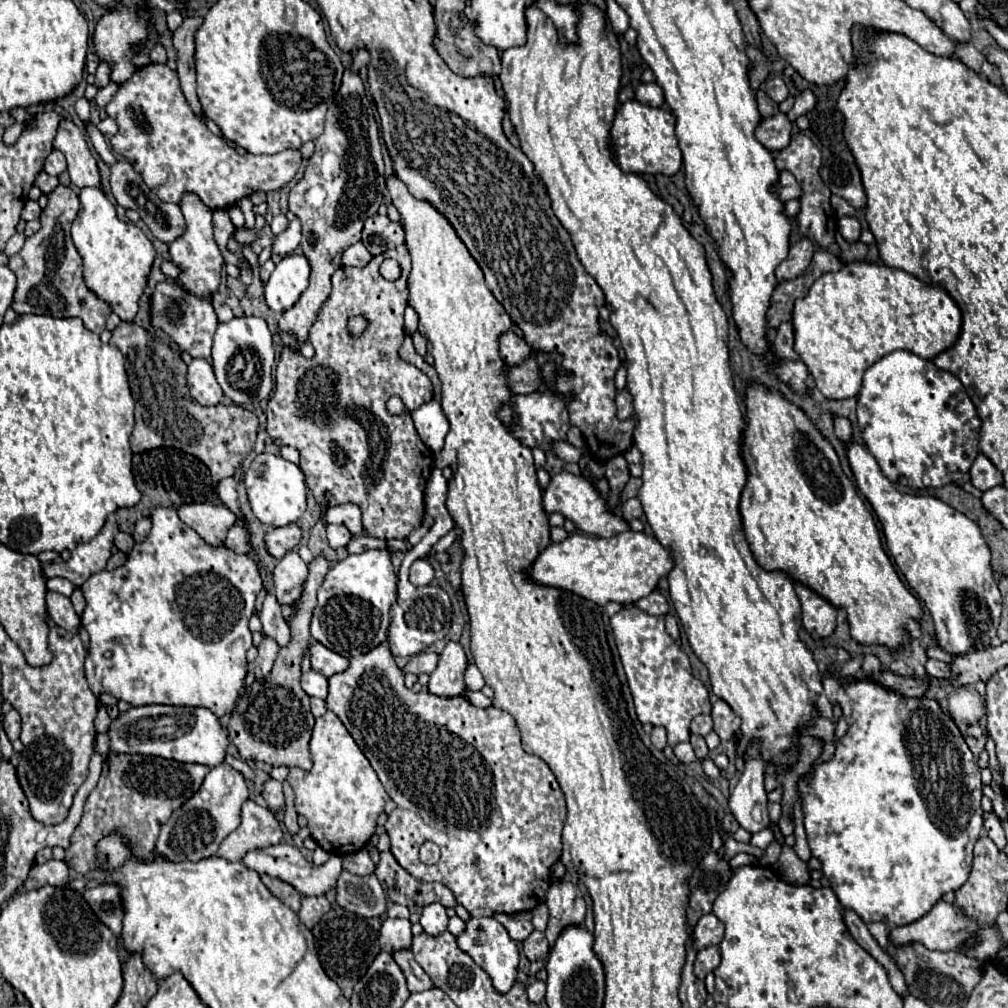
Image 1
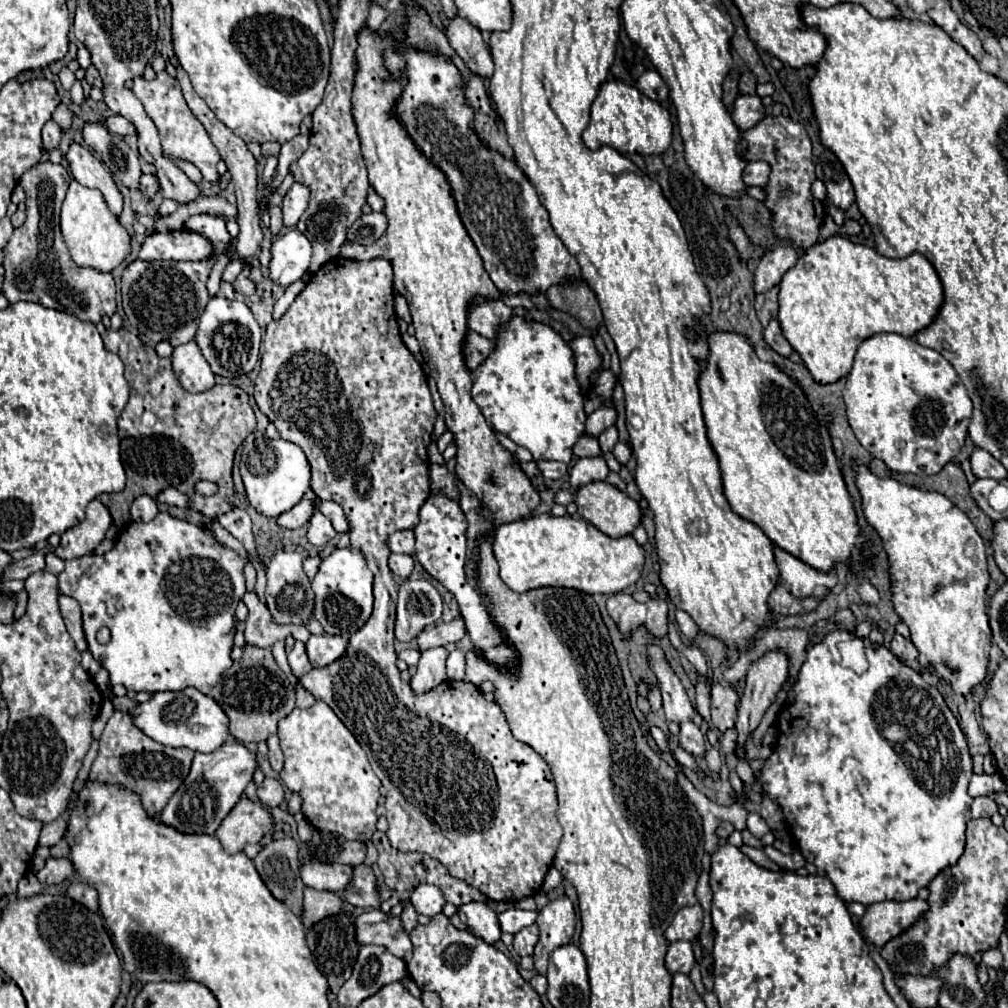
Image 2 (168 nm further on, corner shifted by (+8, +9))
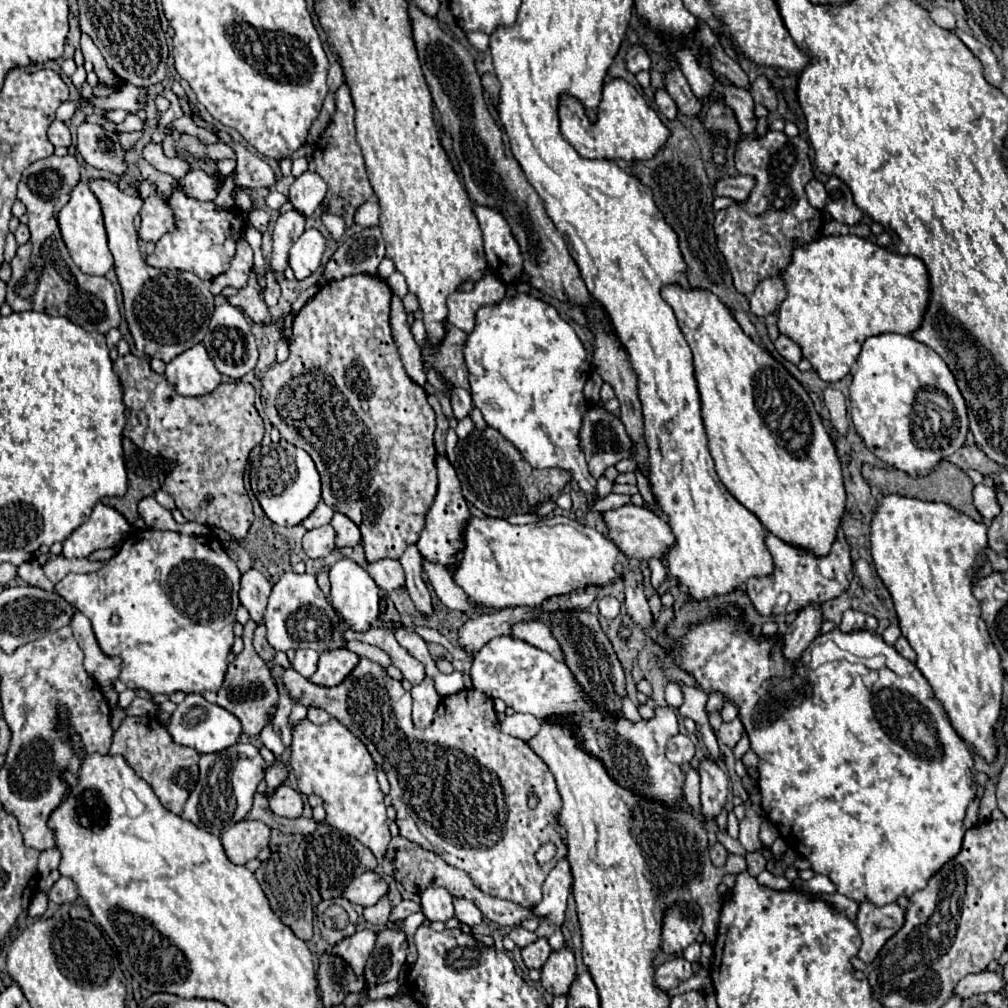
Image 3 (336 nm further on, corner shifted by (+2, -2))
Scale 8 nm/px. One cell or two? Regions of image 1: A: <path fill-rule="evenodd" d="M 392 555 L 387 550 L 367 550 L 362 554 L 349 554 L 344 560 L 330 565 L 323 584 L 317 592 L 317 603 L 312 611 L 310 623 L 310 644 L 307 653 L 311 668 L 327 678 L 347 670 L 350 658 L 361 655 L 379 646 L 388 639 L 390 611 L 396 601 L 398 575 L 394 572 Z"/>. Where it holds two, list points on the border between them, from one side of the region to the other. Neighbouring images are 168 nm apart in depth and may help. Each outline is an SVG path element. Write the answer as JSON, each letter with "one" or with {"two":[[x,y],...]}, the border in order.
{"A":{"two":[[312,639],[317,639],[349,659]]}}

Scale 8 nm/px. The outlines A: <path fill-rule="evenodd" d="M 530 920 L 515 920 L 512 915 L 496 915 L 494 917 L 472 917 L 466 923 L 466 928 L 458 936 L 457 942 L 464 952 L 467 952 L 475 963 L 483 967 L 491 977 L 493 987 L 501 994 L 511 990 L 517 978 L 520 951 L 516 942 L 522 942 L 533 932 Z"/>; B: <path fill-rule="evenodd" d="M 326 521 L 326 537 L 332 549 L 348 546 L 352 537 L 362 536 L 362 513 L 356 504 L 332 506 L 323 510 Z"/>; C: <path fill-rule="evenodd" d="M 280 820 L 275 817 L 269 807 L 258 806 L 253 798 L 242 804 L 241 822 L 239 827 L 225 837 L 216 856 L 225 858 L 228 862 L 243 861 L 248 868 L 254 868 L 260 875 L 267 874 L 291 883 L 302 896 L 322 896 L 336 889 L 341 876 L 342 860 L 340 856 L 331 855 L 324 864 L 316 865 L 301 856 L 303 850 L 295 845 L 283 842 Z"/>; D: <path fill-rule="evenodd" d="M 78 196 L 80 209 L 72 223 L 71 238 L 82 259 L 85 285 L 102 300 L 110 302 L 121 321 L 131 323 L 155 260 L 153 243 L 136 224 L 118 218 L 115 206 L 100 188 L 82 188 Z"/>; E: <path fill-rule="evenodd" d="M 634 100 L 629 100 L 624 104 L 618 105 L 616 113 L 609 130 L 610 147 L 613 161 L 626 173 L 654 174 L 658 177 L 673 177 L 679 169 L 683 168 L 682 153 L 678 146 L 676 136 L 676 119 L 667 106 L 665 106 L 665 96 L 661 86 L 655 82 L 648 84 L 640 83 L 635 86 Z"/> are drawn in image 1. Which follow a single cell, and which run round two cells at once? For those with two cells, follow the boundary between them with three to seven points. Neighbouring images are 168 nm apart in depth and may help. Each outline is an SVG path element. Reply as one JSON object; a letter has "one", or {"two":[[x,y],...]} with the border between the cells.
{"A":{"two":[[495,916],[507,930],[508,935],[516,941]]},"B":{"two":[[326,523],[341,524],[352,536]]},"C":{"two":[[282,842],[251,849],[242,860]]},"D":"one","E":{"two":[[635,99],[655,107],[664,106]]}}

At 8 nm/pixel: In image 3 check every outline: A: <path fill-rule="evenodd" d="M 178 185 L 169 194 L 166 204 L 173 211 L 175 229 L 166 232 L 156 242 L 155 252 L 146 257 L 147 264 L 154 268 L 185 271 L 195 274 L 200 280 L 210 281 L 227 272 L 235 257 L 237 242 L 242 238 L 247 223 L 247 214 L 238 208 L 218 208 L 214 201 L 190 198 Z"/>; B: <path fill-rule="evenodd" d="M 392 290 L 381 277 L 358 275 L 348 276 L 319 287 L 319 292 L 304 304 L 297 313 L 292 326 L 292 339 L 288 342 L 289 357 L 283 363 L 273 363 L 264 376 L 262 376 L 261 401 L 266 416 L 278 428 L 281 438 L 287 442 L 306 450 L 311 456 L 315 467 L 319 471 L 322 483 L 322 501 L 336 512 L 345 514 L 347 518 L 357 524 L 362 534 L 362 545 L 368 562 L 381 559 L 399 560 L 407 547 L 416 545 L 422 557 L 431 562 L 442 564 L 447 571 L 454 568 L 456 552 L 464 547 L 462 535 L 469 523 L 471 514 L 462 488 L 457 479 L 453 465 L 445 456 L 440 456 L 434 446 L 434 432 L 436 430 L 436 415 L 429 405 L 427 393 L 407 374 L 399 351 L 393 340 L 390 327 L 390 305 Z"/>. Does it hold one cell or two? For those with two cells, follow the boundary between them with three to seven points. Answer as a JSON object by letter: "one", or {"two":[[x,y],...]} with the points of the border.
{"A":"one","B":{"two":[[438,455],[435,458],[436,493],[425,514],[425,523],[416,544]]}}

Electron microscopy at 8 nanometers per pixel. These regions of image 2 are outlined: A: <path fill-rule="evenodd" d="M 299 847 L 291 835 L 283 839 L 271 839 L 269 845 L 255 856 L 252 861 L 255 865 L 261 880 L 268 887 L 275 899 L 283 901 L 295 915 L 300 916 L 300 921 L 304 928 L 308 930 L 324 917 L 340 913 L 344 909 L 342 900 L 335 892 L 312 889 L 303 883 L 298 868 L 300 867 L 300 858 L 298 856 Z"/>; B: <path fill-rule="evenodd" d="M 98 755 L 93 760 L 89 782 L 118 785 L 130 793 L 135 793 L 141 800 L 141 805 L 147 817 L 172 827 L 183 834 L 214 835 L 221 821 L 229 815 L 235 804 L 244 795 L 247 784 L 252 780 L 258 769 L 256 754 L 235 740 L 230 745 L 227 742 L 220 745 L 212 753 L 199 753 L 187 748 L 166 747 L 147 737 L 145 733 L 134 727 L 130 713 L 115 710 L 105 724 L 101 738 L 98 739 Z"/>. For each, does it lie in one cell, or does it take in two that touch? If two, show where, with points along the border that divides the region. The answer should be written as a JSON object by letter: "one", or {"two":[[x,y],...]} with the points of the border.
{"A":{"two":[[305,886],[303,888],[300,915]]},"B":{"two":[[194,752],[186,776],[166,802],[158,819]]}}

